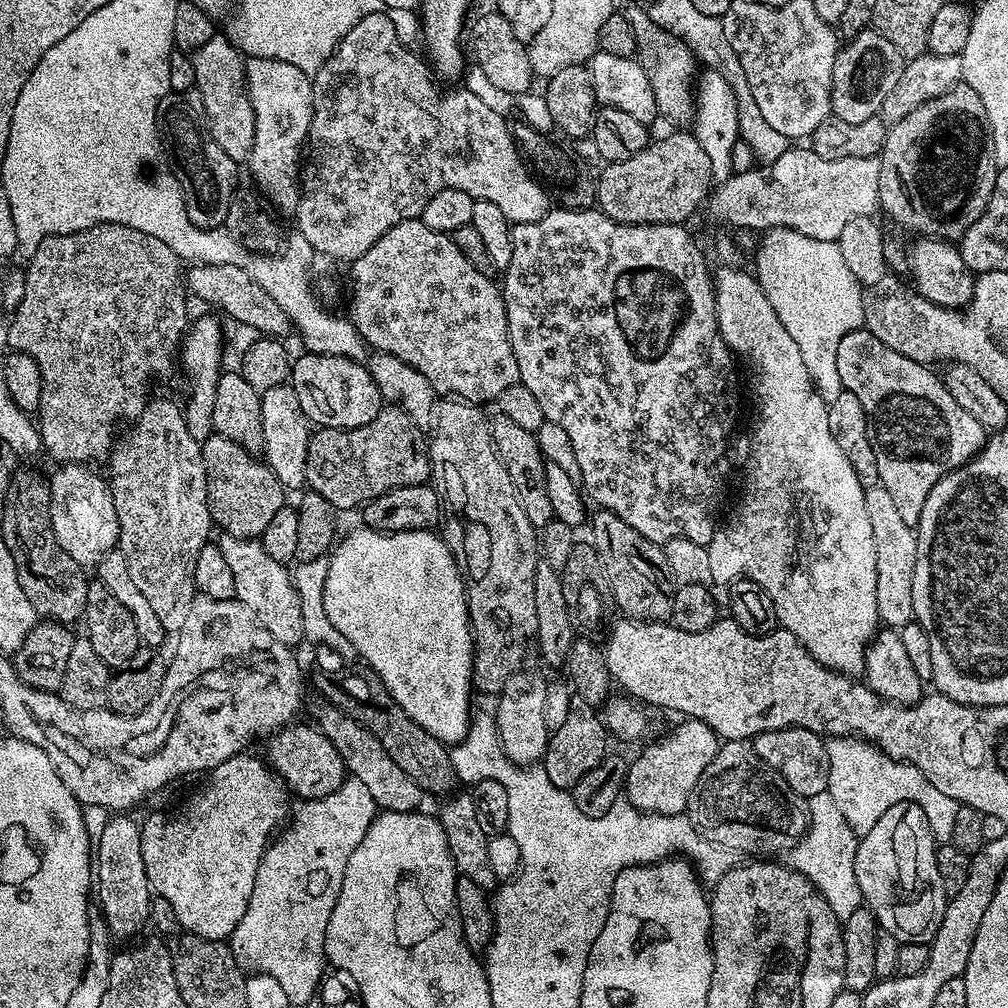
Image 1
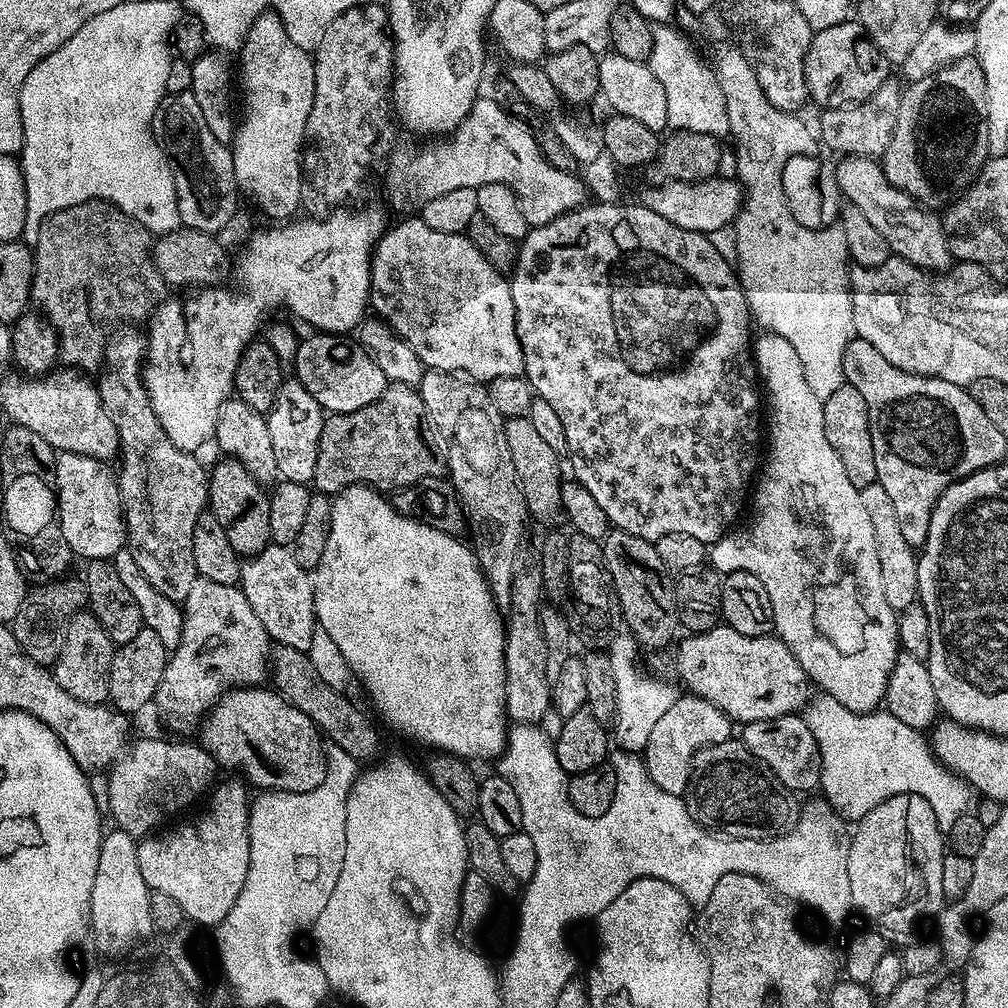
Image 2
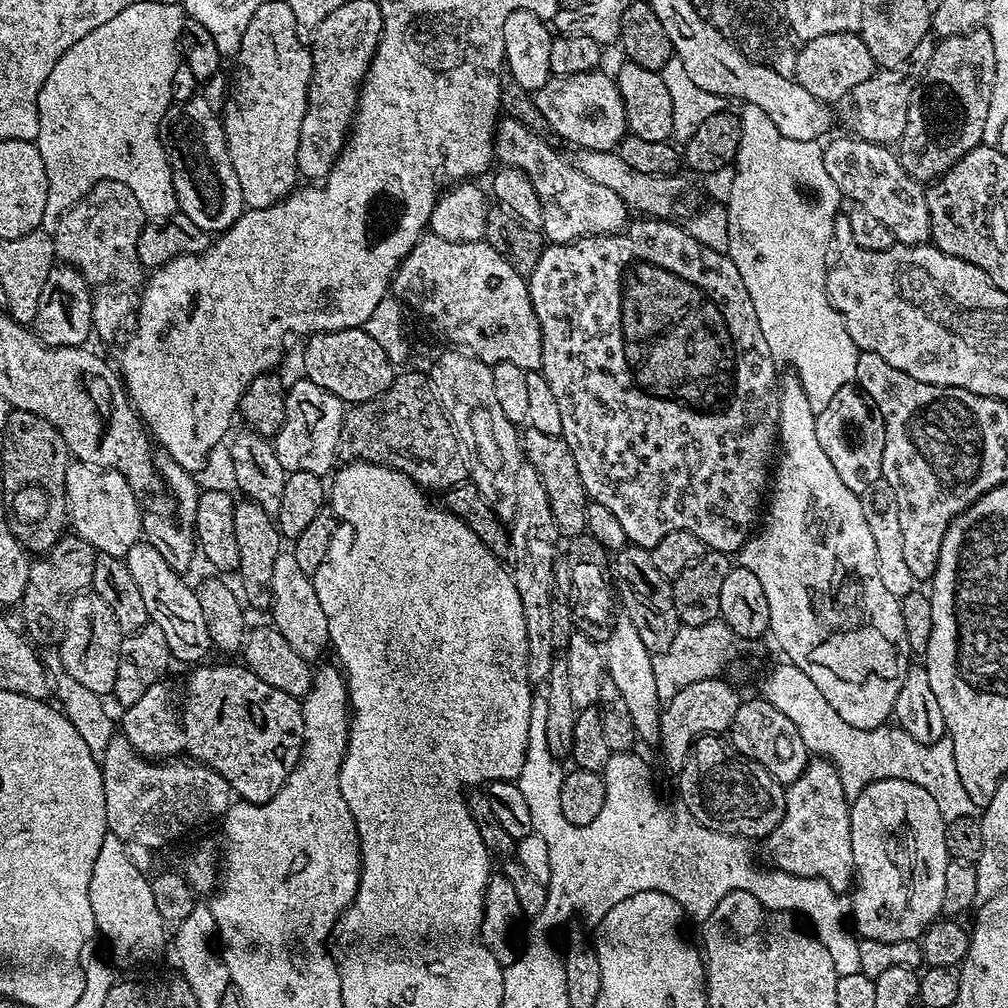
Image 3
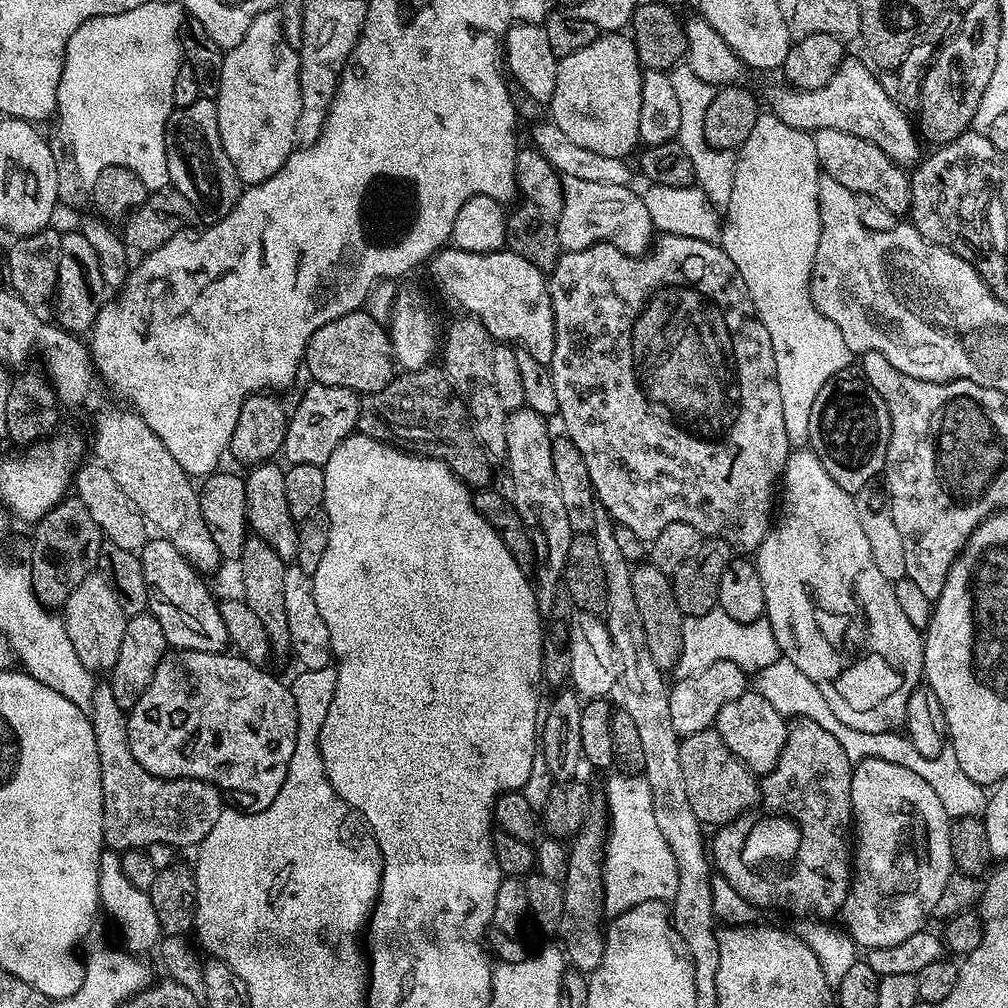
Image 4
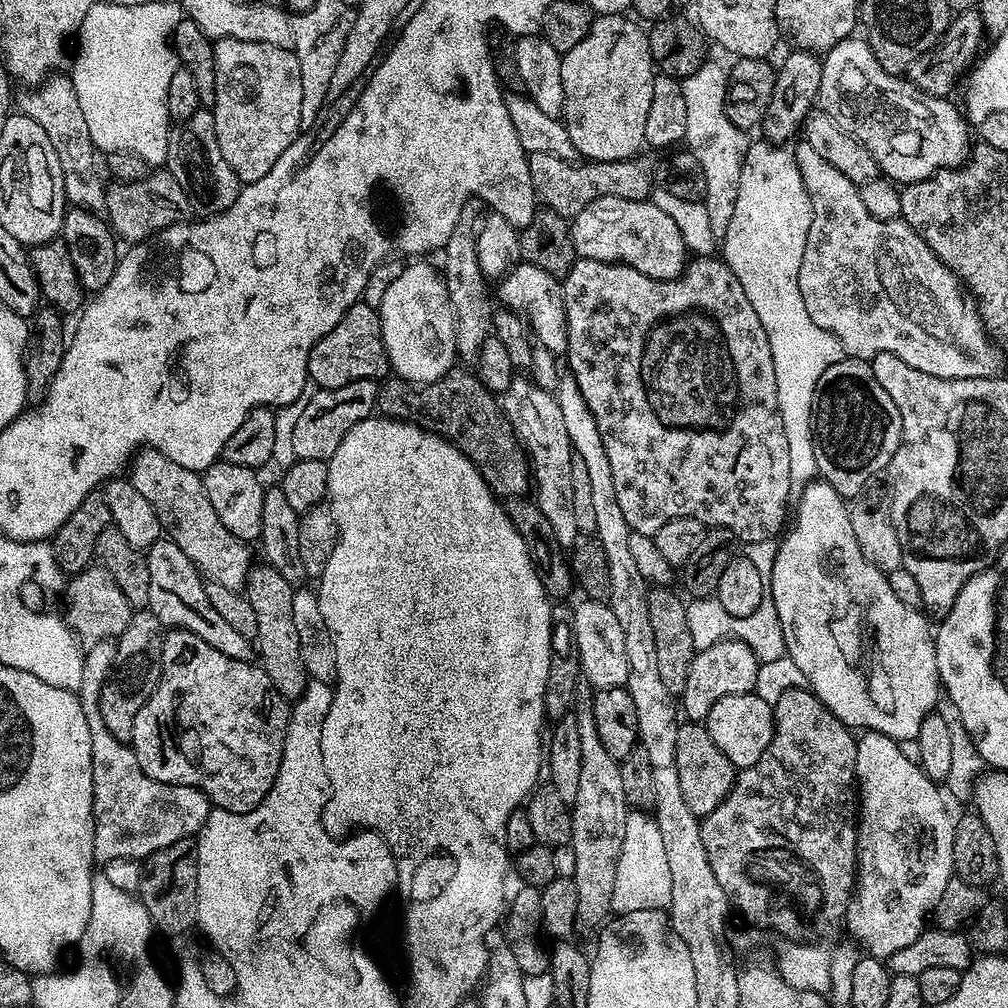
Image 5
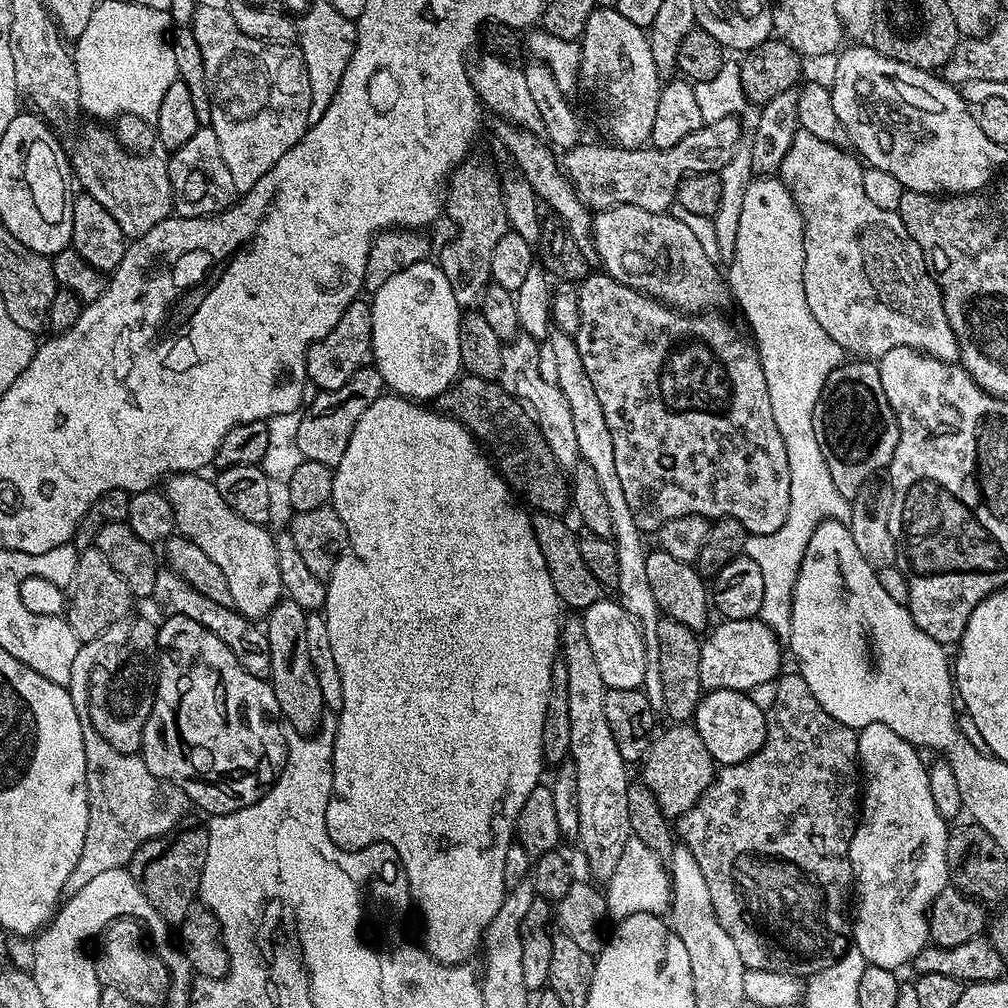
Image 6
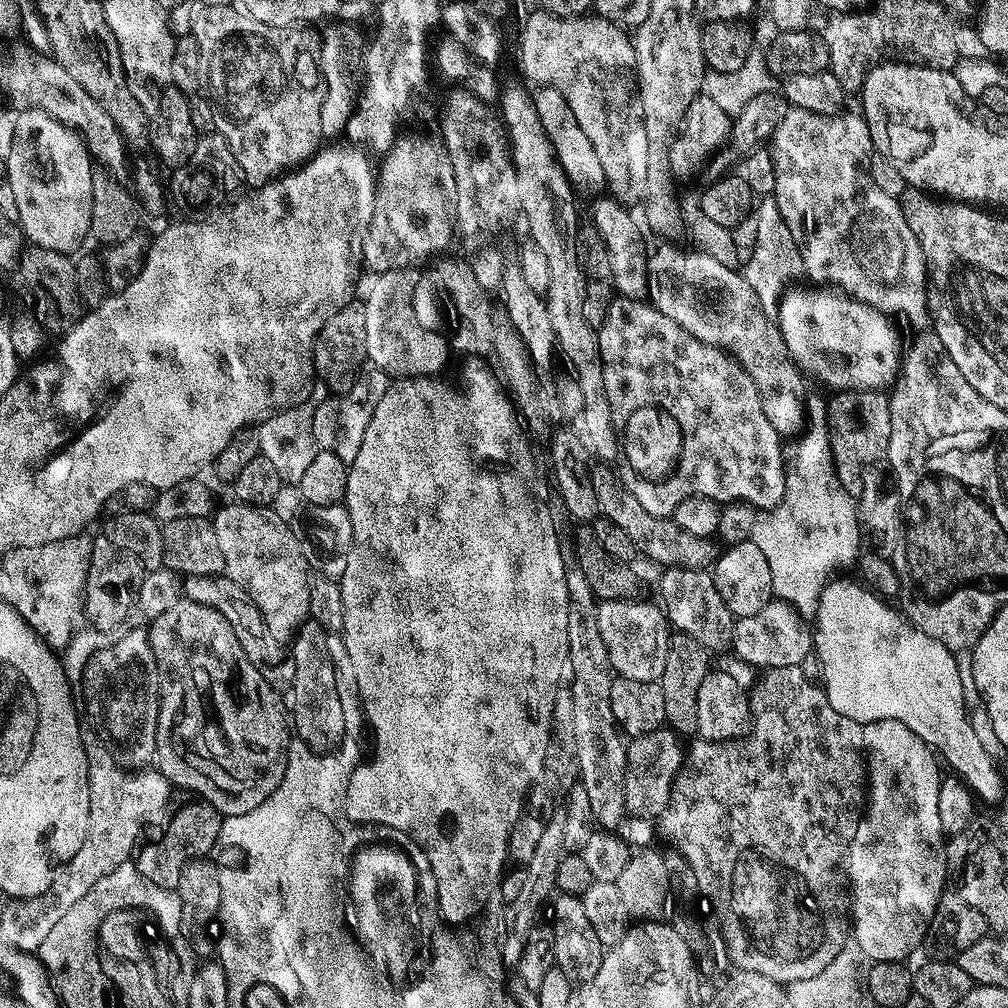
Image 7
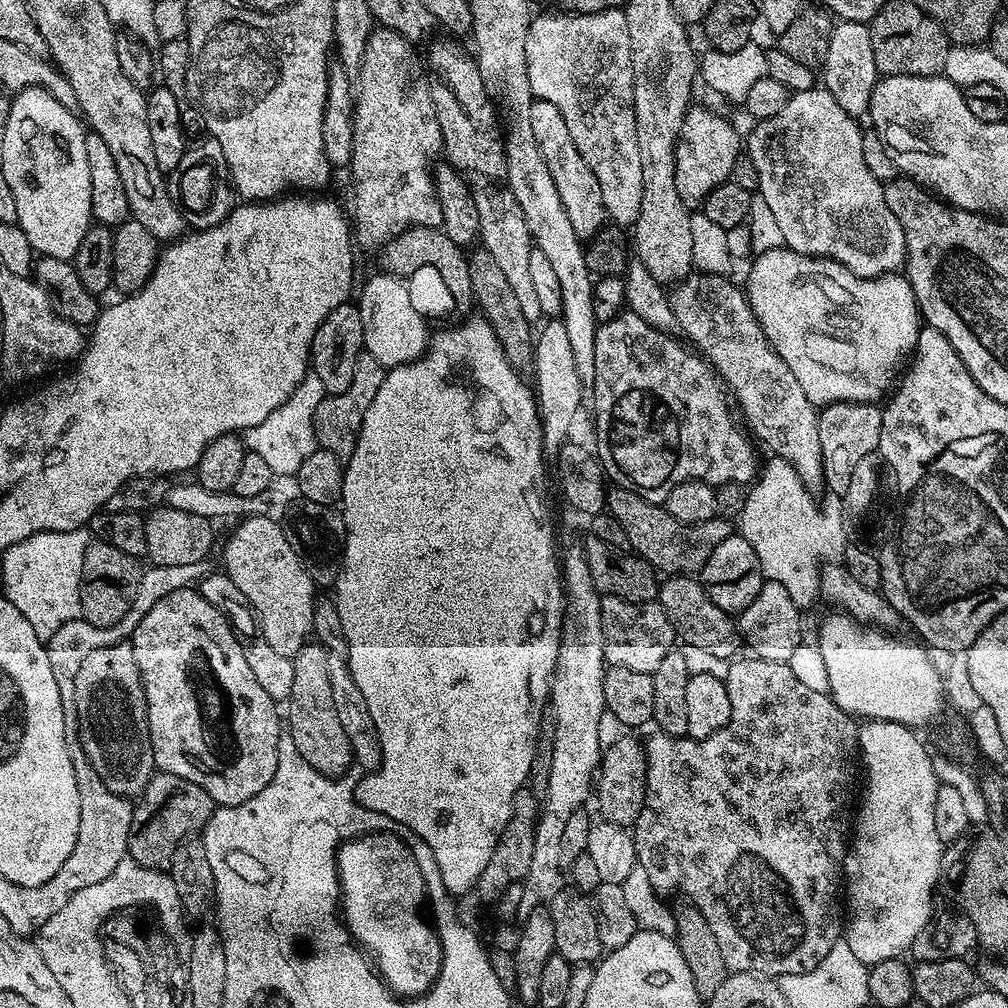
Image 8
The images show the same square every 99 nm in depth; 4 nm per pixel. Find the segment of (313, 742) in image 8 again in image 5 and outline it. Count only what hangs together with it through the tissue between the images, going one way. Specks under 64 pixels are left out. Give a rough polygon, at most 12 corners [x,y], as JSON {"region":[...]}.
{"region":[[267,562],[248,573],[258,664],[289,702],[310,683],[294,586]]}

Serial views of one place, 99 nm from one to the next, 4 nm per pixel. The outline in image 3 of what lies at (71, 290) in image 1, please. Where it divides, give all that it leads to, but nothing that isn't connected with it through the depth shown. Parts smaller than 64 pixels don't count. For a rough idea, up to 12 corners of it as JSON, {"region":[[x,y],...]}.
{"region":[[97,186],[55,221],[57,261],[92,286],[139,285],[146,217]]}

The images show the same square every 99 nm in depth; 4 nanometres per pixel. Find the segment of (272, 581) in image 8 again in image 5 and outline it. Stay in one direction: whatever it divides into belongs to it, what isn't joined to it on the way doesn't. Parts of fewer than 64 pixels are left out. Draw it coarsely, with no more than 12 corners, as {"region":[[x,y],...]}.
{"region":[[143,447],[130,481],[213,583],[240,590],[254,567],[214,514],[201,473]]}

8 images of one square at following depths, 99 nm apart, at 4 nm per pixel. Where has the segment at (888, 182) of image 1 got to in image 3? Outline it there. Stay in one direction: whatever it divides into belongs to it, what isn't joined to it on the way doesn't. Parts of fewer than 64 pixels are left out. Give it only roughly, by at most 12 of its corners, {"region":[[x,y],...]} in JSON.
{"region":[[945,36],[913,90],[898,157],[931,182],[981,147],[994,42]]}

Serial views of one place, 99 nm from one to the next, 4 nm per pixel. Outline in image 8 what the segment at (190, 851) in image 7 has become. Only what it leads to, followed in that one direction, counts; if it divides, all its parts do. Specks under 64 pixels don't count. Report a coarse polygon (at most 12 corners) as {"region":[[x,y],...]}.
{"region":[[157,771],[132,809],[127,855],[167,869],[217,807]]}

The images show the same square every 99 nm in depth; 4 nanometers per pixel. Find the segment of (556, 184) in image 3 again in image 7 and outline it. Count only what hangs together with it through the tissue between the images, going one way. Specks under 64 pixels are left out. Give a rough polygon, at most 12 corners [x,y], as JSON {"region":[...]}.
{"region":[[691,247],[646,260],[647,299],[748,375],[780,437],[797,373],[735,267]]}

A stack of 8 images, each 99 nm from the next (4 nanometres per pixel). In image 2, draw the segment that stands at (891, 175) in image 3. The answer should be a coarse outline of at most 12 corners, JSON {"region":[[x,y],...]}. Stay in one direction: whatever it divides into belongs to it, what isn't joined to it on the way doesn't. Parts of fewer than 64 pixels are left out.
{"region":[[873,157],[835,165],[841,197],[924,271],[954,257],[943,219],[898,190]]}

